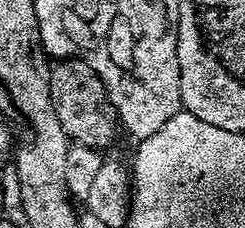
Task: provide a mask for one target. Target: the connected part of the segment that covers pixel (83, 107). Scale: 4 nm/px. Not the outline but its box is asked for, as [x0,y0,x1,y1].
[50,56,118,148]

